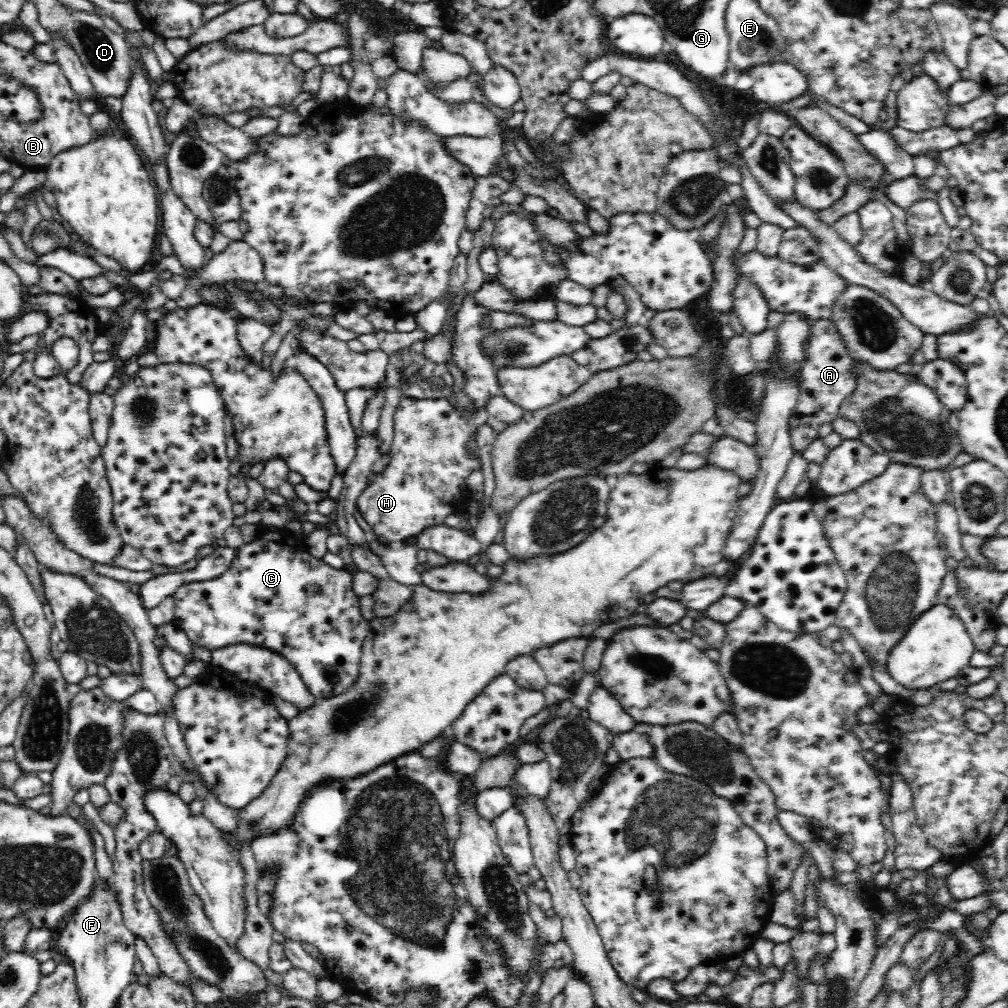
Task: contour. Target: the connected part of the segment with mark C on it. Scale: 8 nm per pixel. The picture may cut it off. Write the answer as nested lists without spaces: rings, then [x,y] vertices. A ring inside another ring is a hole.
[[[286,530],[264,534],[250,544],[240,546],[226,572],[210,580],[183,584],[172,595],[175,616],[172,622],[187,634],[191,642],[208,650],[240,642],[269,648],[295,666],[318,701],[346,692],[358,678],[362,642],[370,630],[370,623],[360,612],[359,596],[352,588],[352,574],[302,552],[296,538]]]

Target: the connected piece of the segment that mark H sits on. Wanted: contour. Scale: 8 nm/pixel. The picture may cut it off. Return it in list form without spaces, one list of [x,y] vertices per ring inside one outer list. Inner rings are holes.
[[[402,398],[395,411],[393,458],[357,500],[357,509],[371,526],[371,532],[378,542],[398,545],[410,536],[417,536],[429,526],[442,525],[446,516],[467,514],[471,495],[466,486],[466,478],[474,470],[481,470],[478,454],[469,452],[469,440],[475,439],[478,428],[486,423],[489,417],[484,409],[466,413],[454,407],[450,398]]]

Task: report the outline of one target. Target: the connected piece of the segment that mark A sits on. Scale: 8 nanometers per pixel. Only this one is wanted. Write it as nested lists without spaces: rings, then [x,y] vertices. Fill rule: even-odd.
[[[832,319],[815,320],[812,322],[811,337],[808,348],[806,348],[806,360],[802,363],[800,373],[803,382],[800,384],[800,396],[796,404],[795,410],[789,419],[789,433],[791,436],[793,449],[803,451],[817,439],[817,432],[822,424],[832,422],[839,417],[842,402],[855,391],[857,387],[857,373],[853,369],[854,358],[851,357],[852,352],[848,351],[846,343],[842,341],[842,336]]]

